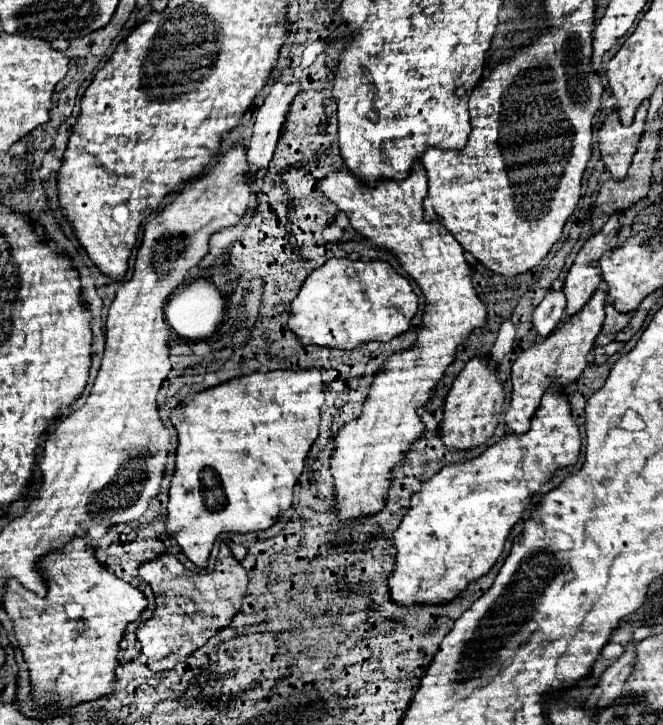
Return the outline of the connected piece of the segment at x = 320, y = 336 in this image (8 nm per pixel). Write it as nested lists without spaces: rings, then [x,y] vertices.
[[[331,258],[321,268],[313,270],[303,282],[297,298],[291,302],[289,328],[299,336],[303,344],[329,346],[351,350],[363,342],[389,342],[391,338],[403,334],[411,326],[411,318],[417,312],[417,294],[413,292],[407,278],[399,276],[397,270],[385,260],[349,260]]]

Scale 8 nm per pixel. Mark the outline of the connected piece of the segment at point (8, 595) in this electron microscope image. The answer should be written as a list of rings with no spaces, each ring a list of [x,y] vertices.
[[[73,538],[71,544],[63,546],[57,552],[53,550],[37,560],[39,572],[45,574],[43,578],[47,586],[47,596],[37,596],[35,592],[23,588],[15,578],[7,578],[3,594],[3,608],[13,622],[19,648],[23,650],[23,658],[29,666],[33,696],[35,698],[53,696],[53,702],[61,706],[75,706],[79,702],[95,700],[113,692],[113,678],[121,636],[127,624],[137,620],[141,610],[147,608],[145,594],[139,588],[117,578],[103,564],[99,564],[99,560],[93,556],[93,550],[79,540],[81,538]]]

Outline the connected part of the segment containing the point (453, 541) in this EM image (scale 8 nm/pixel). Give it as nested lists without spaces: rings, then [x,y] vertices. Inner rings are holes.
[[[553,384],[543,394],[541,406],[533,414],[531,428],[525,434],[507,434],[499,442],[489,446],[483,454],[441,468],[431,480],[421,486],[417,494],[419,500],[411,500],[411,508],[393,534],[397,564],[389,576],[391,598],[403,606],[443,604],[465,590],[471,580],[487,574],[501,556],[509,532],[521,520],[533,494],[543,482],[551,478],[557,468],[573,464],[573,460],[579,456],[579,446],[581,436],[569,408],[567,394],[557,384]]]

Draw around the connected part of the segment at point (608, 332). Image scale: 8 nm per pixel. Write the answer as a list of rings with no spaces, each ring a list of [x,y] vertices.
[[[607,304],[605,306],[605,324],[603,324],[603,330],[601,330],[601,334],[597,336],[597,340],[595,340],[595,346],[605,346],[605,344],[609,344],[609,342],[613,342],[615,340],[615,334],[619,332],[619,330],[623,330],[627,324],[629,324],[629,320],[631,320],[631,316],[633,314],[621,314],[621,312],[617,312],[615,308],[613,308],[613,304]]]

